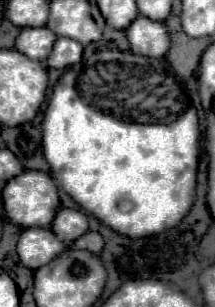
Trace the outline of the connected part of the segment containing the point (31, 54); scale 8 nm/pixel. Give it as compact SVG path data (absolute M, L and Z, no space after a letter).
M42 26L42 28L22 28L16 38L16 50L26 54L30 60L44 62L56 42L56 34Z

